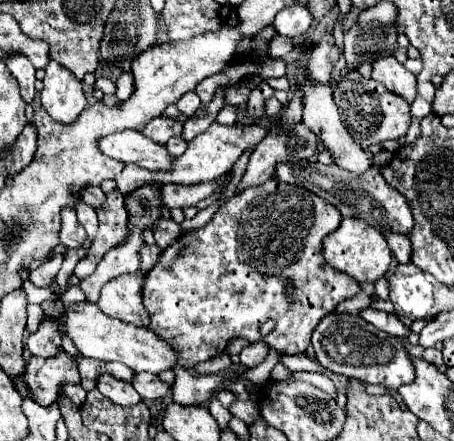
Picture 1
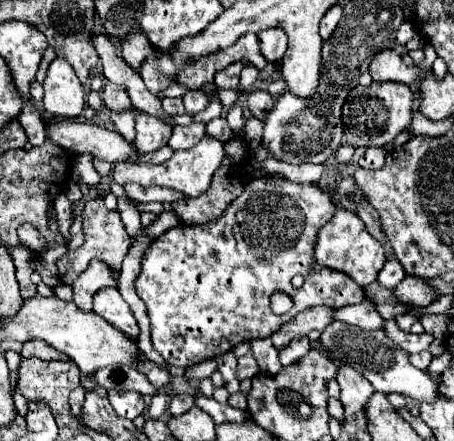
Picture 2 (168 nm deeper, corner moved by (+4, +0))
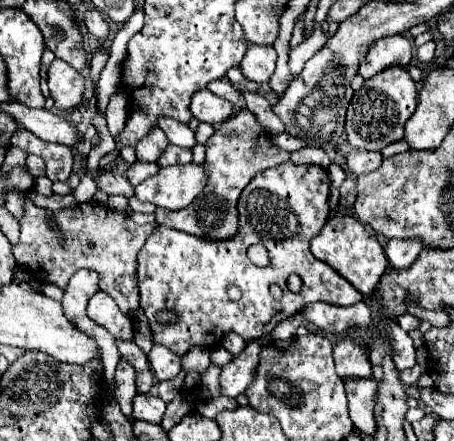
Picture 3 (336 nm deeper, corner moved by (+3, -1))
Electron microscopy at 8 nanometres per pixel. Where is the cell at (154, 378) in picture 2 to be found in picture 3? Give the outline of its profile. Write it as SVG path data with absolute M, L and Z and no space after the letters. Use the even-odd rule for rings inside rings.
M153 345L149 353L149 365L157 381L175 379L181 371L181 359L177 359L177 355L173 355L171 351L165 351L165 347L157 345Z

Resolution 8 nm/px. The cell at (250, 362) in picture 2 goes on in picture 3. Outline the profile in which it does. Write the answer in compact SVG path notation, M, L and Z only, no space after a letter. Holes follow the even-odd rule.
M251 341L245 345L241 355L233 357L233 361L221 369L221 393L223 395L237 397L239 393L245 393L245 389L253 383L253 377L257 373L259 353L261 353L259 341Z

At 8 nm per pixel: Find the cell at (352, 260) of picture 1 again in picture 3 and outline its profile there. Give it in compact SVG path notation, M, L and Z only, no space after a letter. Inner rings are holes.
M333 213L327 219L321 233L311 241L311 253L319 261L331 265L339 275L343 275L363 295L369 295L375 291L381 275L387 269L387 257L377 237L361 221L345 213Z

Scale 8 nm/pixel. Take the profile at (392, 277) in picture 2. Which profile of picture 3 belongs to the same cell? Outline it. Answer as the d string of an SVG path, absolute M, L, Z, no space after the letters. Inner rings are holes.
M389 239L387 243L387 259L389 259L389 269L391 271L403 271L407 269L417 255L421 253L421 241L413 239L413 241L403 241L403 239Z

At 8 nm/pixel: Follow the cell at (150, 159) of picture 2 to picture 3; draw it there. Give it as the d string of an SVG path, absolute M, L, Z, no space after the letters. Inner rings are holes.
M135 161L129 169L127 169L127 177L129 181L133 183L133 187L141 181L145 181L147 177L155 175L159 171L159 165L157 163L143 163L143 161Z

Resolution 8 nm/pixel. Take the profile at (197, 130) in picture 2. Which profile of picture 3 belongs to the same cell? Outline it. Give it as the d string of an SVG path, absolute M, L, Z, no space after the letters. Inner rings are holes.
M169 145L157 163L159 163L159 167L165 167L165 165L177 165L177 163L185 165L185 163L189 163L191 159L193 159L193 151L191 151L191 149Z

